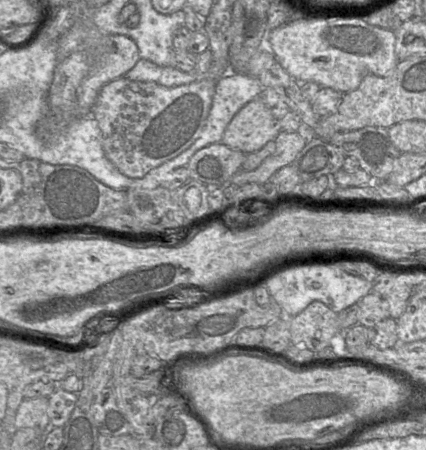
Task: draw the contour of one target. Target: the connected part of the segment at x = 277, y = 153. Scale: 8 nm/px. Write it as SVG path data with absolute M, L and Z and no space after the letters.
M311 130L297 132L281 131L274 139L276 147L273 154L268 156L256 169L252 171L240 170L228 182L241 186L248 183L262 185L270 180L272 175L284 166L293 163L308 141Z

